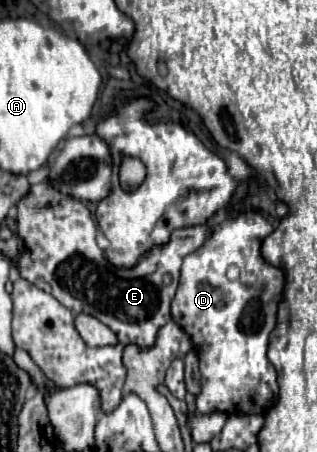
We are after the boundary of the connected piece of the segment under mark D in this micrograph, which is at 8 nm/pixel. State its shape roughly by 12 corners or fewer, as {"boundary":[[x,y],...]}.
{"boundary":[[258,212],[182,262],[172,318],[200,414],[276,404],[266,354],[286,278]]}

